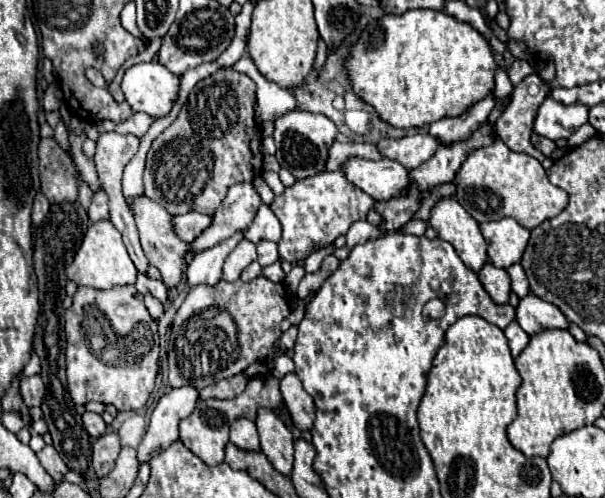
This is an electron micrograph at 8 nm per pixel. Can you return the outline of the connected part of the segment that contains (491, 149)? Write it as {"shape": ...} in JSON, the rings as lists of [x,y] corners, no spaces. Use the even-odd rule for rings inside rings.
{"shape":[[[499,103],[495,111],[489,115],[489,127],[495,141],[487,147],[479,147],[469,153],[465,163],[455,175],[455,199],[463,205],[467,213],[471,213],[479,223],[497,221],[503,217],[511,217],[521,223],[525,229],[533,229],[539,223],[559,215],[567,205],[567,193],[555,187],[543,169],[543,165],[525,153],[509,151],[509,147],[499,139],[495,131],[495,121],[501,115],[505,105]]]}

